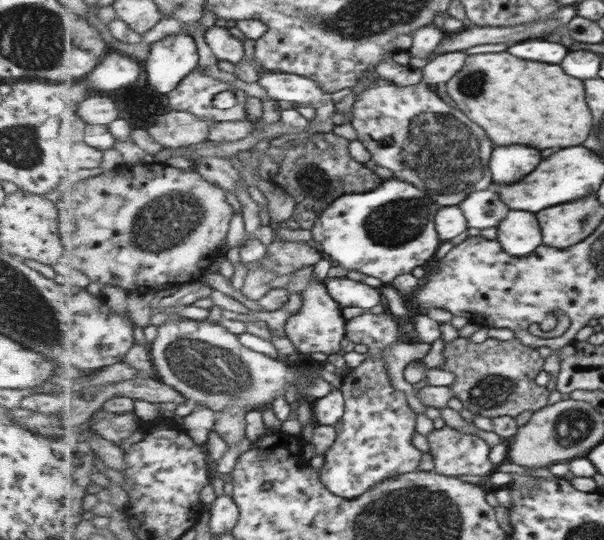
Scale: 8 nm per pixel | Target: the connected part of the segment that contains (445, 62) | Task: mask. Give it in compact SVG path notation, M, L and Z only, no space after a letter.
M464 51L443 53L434 57L423 68L426 84L433 88L440 84L446 84L453 76L456 76L464 68L469 54Z

